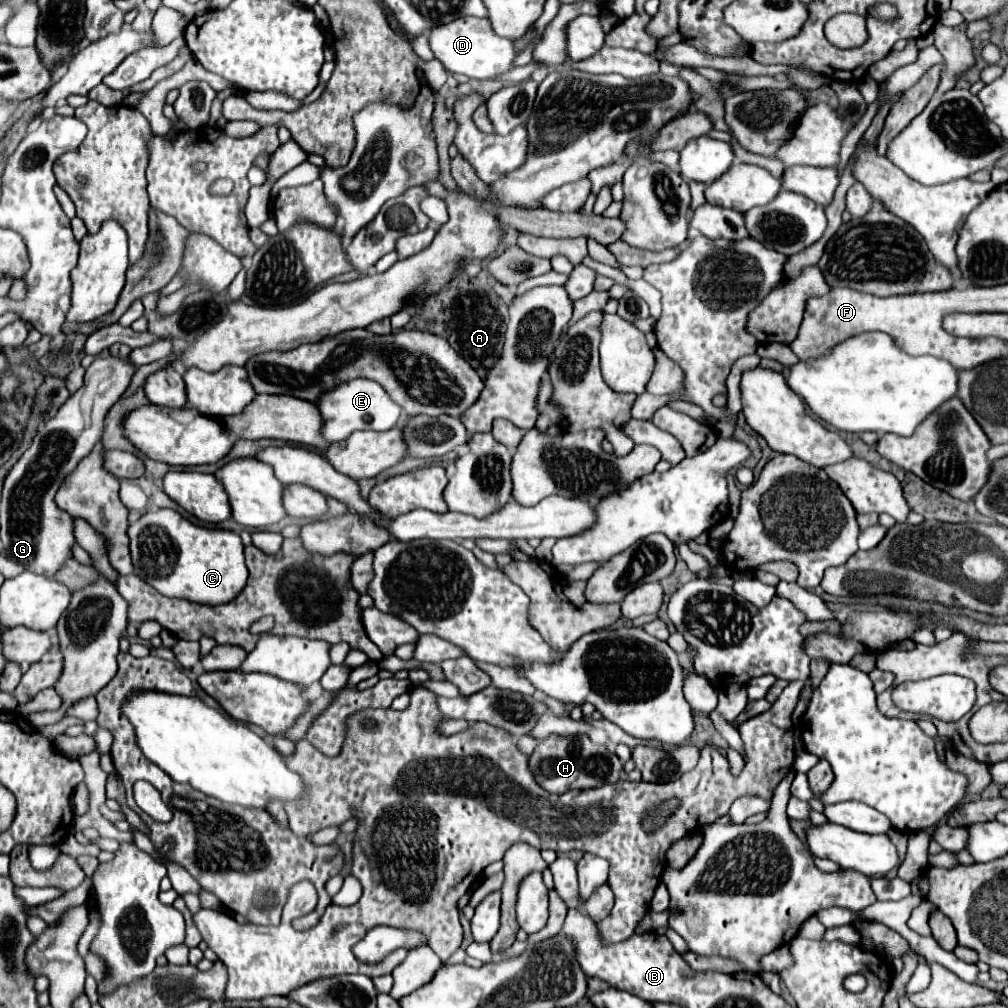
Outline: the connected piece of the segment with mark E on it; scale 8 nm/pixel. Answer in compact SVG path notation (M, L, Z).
M354 379L354 381L346 381L346 385L334 387L330 389L330 393L322 393L322 401L314 403L324 419L322 423L322 437L326 437L326 441L334 443L334 441L342 441L346 439L352 431L358 429L370 429L370 431L388 431L392 429L402 413L402 407L396 405L386 391L370 381L370 379Z

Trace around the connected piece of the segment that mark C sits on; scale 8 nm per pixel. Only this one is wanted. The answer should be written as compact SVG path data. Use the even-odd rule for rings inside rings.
M174 509L144 513L128 527L134 575L142 577L164 597L188 599L204 605L232 601L246 585L244 547L234 531L206 529L190 523Z

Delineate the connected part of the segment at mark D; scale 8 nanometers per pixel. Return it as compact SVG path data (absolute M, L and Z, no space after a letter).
M458 17L446 25L438 25L428 33L428 45L434 57L450 73L460 73L470 79L494 79L512 69L514 45L510 39L494 35L490 23L478 17Z

